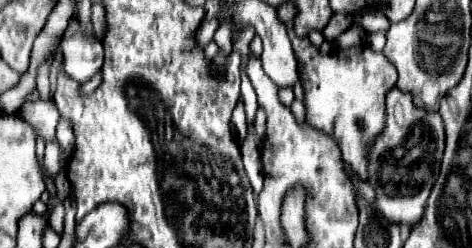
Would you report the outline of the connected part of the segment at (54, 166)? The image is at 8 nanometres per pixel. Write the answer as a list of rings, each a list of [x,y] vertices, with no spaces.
[[[56,141],[46,145],[46,155],[44,155],[44,167],[48,171],[48,177],[56,181],[56,175],[60,171],[60,145]]]

